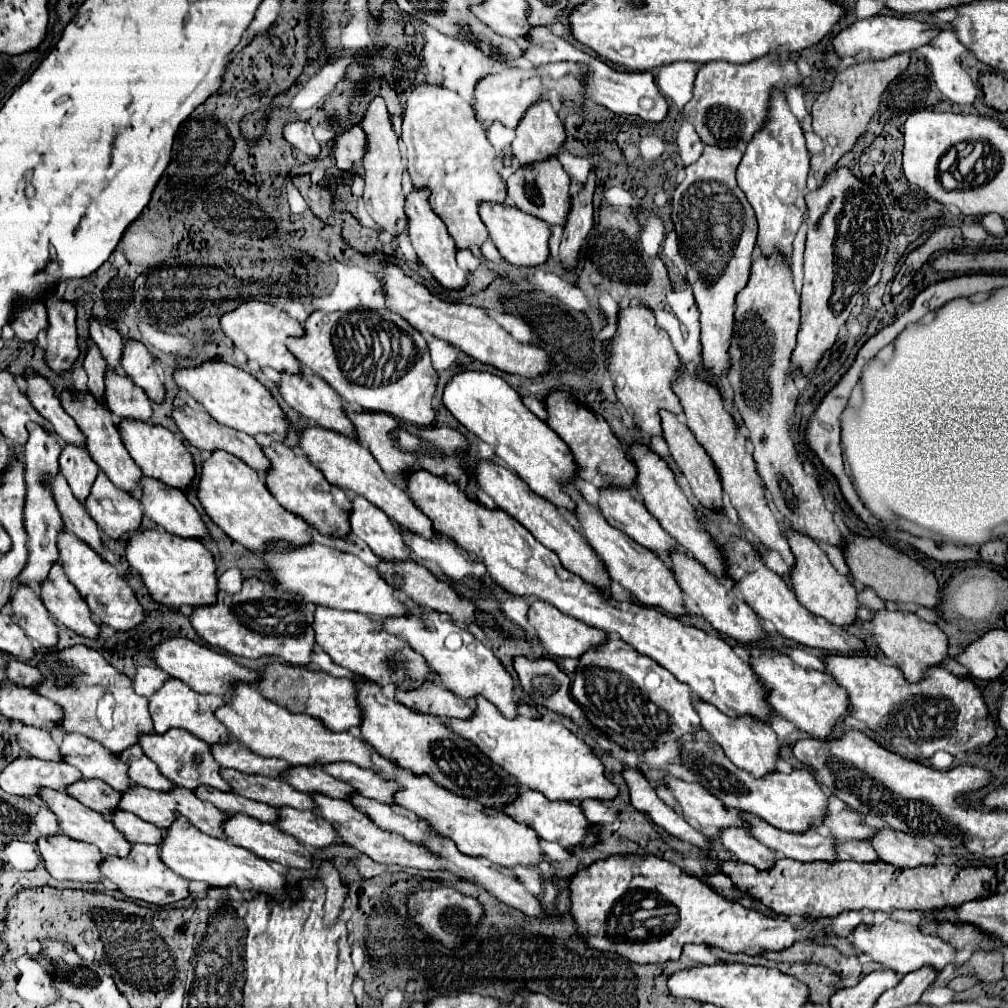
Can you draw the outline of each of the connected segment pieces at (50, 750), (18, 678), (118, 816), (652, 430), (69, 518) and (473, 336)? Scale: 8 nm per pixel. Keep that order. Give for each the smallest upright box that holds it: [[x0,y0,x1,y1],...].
[[18,727,64,761],[6,657,44,687],[110,811,164,845],[608,307,682,437],[48,475,104,557],[384,261,552,377]]

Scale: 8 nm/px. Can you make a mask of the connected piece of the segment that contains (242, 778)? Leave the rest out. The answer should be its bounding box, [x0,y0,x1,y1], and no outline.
[222,769,316,811]

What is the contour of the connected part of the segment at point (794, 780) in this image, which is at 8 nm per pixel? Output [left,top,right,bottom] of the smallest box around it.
[680,735,828,833]

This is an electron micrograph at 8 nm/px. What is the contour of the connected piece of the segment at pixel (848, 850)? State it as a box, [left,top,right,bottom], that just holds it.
[838,841,880,863]

